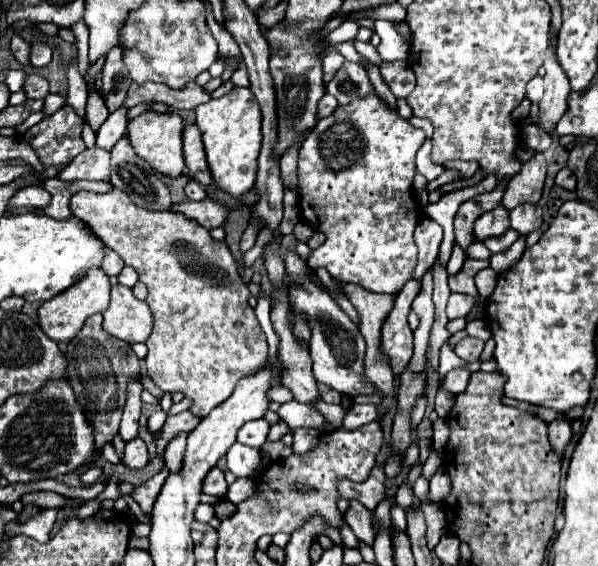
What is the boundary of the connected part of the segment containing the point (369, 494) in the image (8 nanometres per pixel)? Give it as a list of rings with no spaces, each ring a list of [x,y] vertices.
[[[376,466],[370,474],[370,478],[362,484],[350,484],[348,480],[344,480],[338,488],[340,488],[340,494],[342,498],[346,500],[360,500],[362,504],[366,504],[366,508],[370,508],[372,512],[372,528],[378,530],[380,528],[380,522],[378,518],[374,516],[374,510],[376,506],[384,500],[386,496],[386,476],[384,476],[384,468],[382,466]]]

